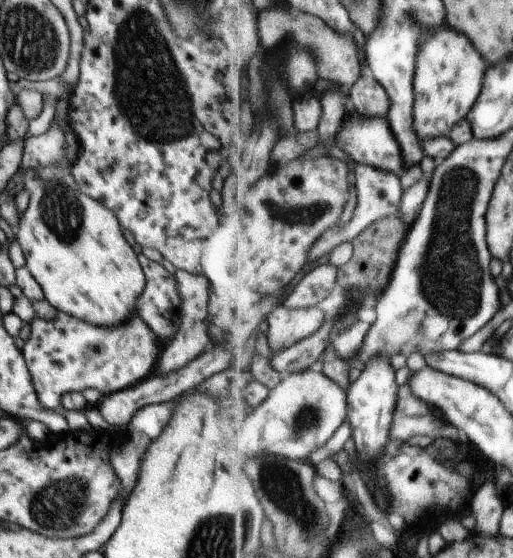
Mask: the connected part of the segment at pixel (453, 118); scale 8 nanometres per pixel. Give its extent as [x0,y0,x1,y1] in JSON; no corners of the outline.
[414,30,488,141]

